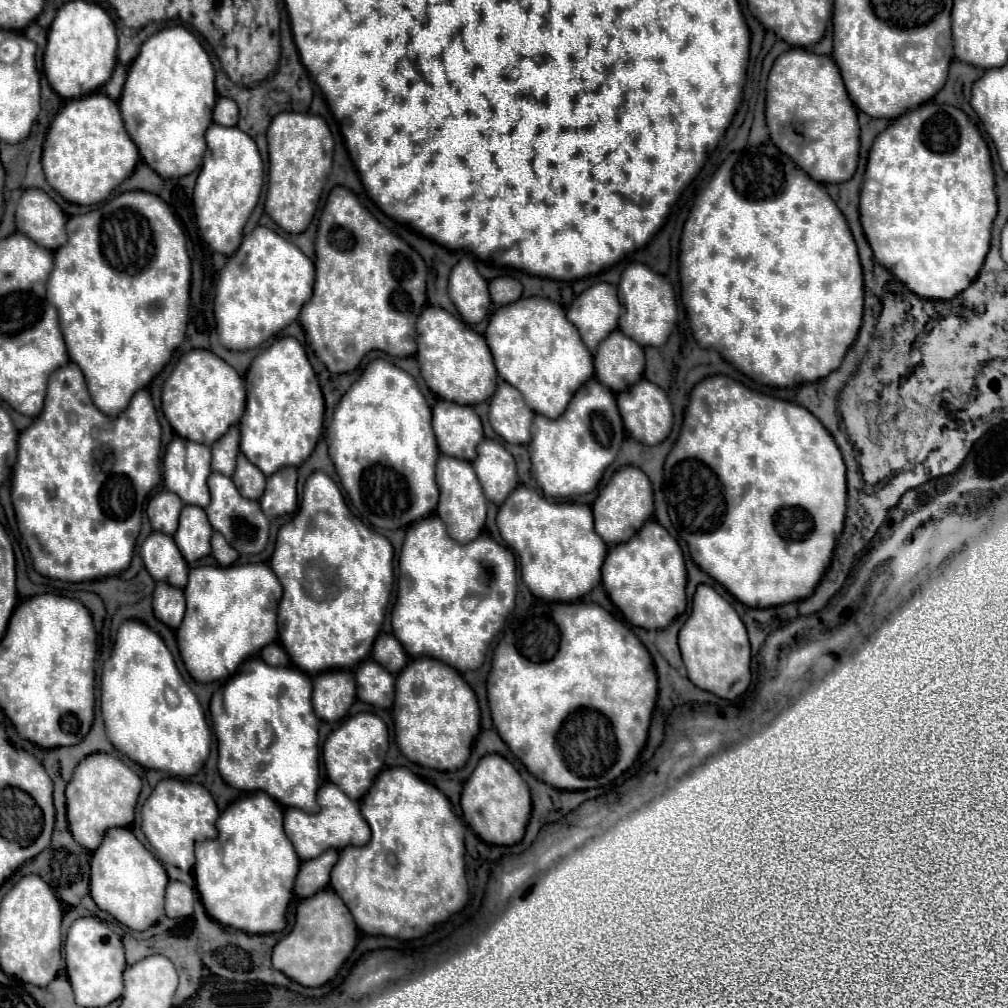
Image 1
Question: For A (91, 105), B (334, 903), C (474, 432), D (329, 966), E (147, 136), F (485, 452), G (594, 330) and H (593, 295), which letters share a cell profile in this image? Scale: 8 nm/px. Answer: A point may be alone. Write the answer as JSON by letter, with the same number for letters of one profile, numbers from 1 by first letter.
{"A":1,"B":2,"C":3,"D":2,"E":4,"F":5,"G":6,"H":6}

